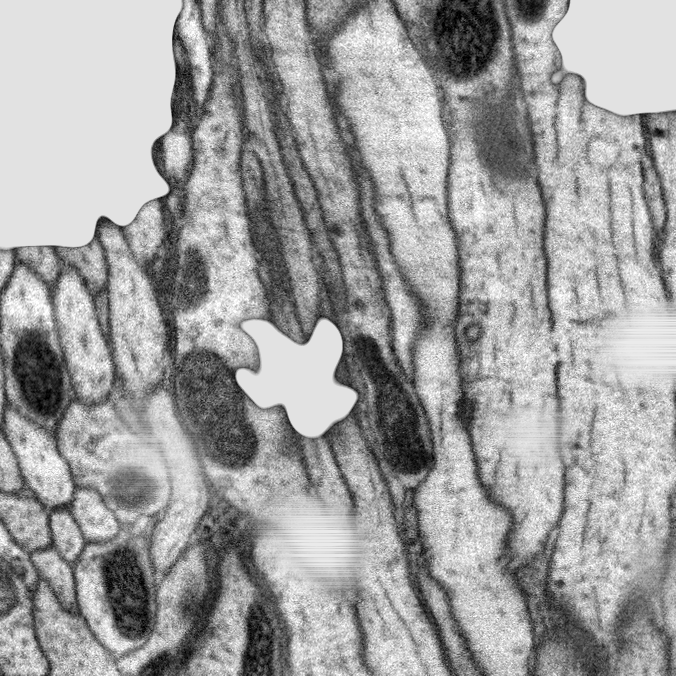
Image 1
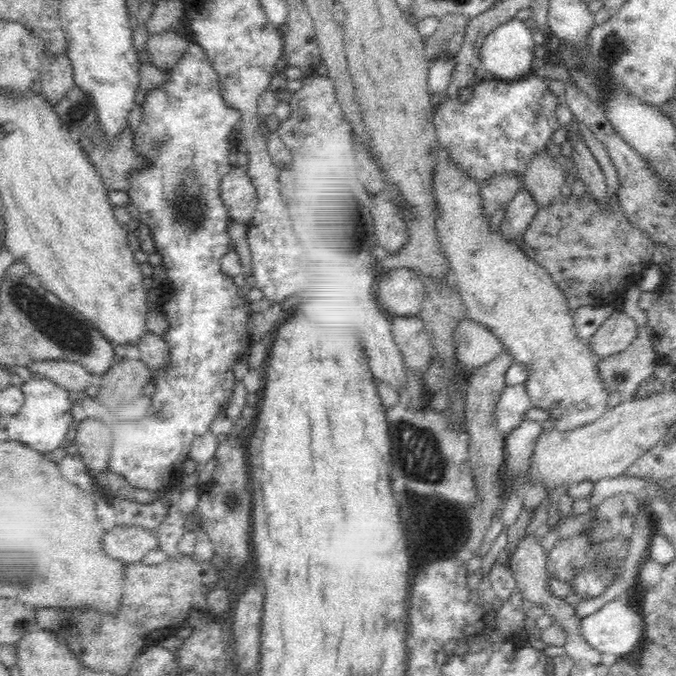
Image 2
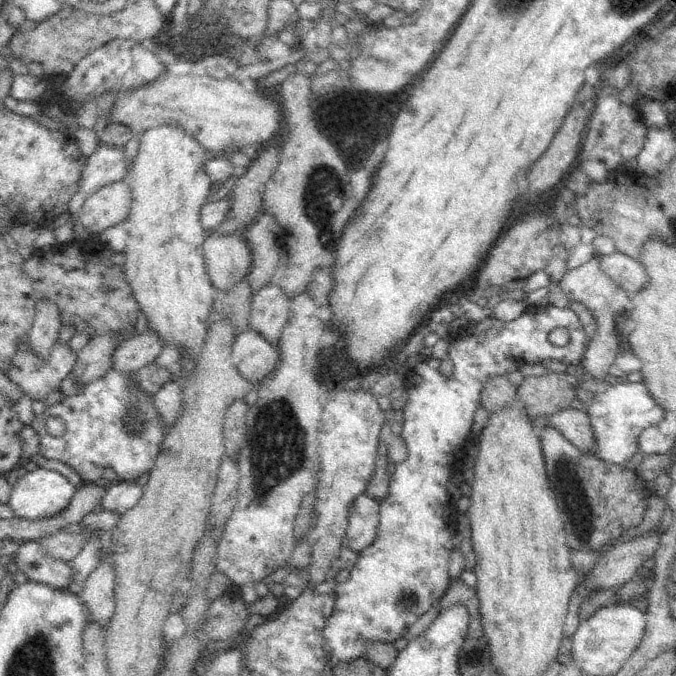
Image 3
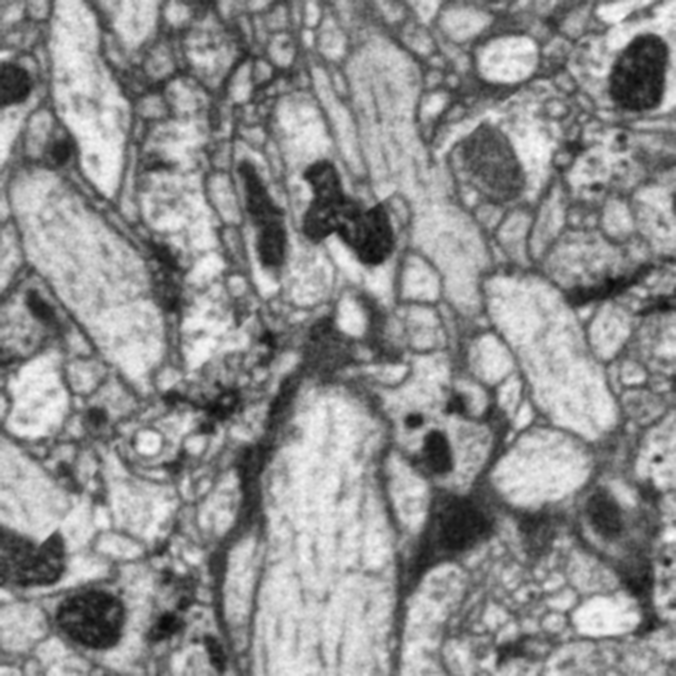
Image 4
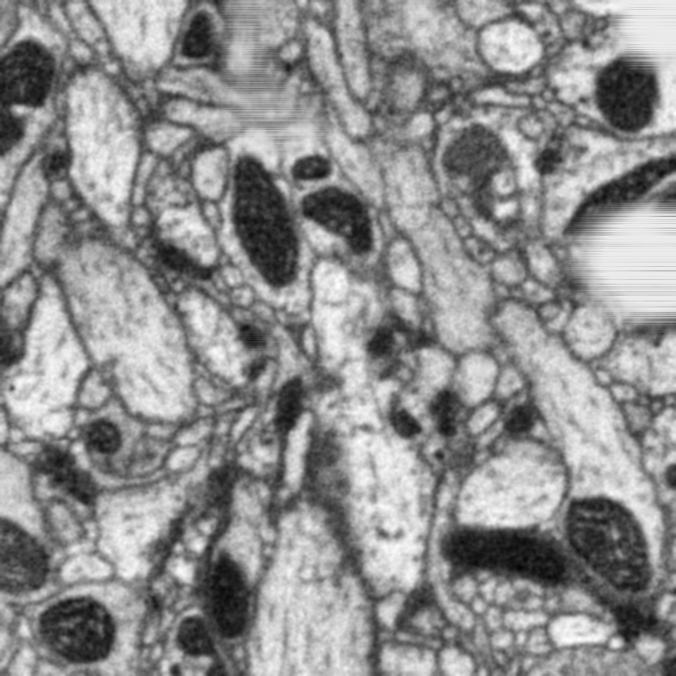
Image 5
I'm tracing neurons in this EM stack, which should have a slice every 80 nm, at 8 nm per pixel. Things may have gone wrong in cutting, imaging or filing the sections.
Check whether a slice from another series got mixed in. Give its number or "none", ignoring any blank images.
1

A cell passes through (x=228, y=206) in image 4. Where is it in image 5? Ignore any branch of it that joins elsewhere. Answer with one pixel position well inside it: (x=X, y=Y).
(x=209, y=165)

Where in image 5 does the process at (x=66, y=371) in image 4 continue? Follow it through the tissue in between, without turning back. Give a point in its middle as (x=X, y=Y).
(x=94, y=393)

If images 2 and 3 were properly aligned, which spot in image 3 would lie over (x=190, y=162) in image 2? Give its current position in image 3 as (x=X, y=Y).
(x=386, y=571)

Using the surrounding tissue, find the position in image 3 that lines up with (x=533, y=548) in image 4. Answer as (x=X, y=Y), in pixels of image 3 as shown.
(x=286, y=44)

